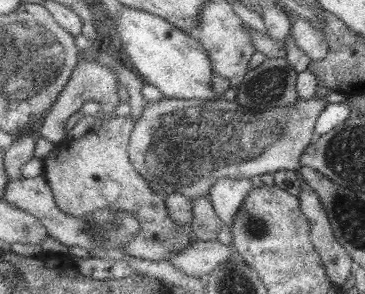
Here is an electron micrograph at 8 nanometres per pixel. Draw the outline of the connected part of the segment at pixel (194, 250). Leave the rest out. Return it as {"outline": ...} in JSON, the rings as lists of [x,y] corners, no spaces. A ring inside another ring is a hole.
{"outline":[[[218,240],[194,241],[183,251],[173,253],[169,262],[189,276],[202,278],[211,273],[217,265],[229,261],[232,245],[225,245]]]}

